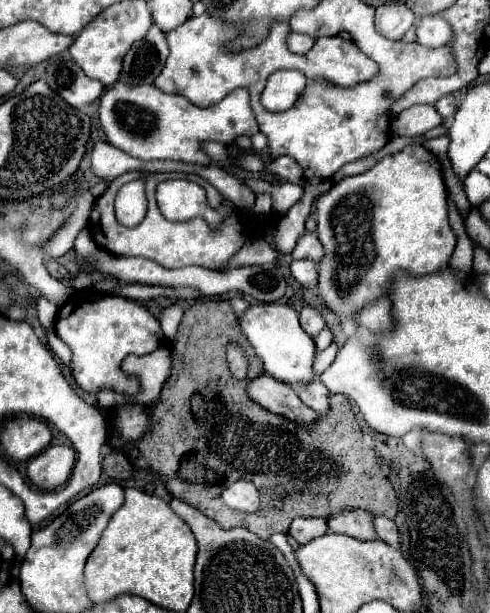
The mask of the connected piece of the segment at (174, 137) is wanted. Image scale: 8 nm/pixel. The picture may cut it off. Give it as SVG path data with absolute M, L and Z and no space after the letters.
M115 83L101 95L99 123L107 143L125 151L131 157L137 157L141 161L167 159L201 167L211 165L209 155L203 151L205 141L231 145L237 141L237 137L253 137L255 130L259 130L245 89L237 89L221 103L201 109L181 95L161 93L155 85L127 87L125 83Z

